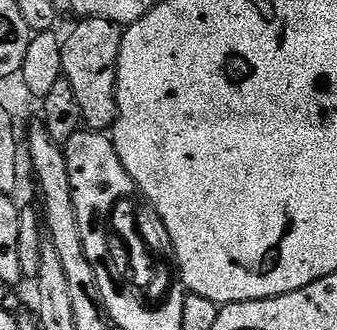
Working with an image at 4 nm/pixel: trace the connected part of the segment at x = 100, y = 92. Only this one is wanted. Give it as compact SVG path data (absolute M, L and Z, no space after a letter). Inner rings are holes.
M84 18L62 40L63 79L74 86L85 129L107 133L116 123L116 67L120 53L121 25L102 18Z

